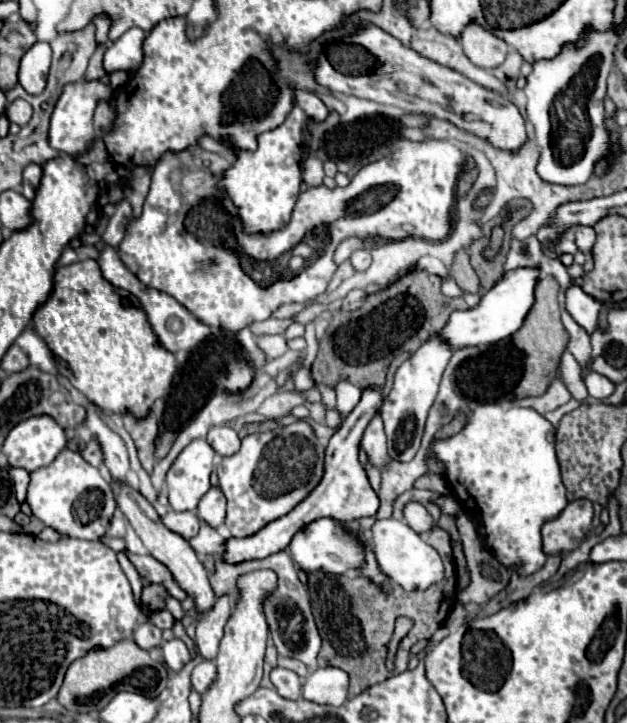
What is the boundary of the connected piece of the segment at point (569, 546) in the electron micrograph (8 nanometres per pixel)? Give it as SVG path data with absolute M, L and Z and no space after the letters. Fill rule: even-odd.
M572 500L568 506L542 526L542 550L544 552L572 552L580 546L592 526L592 502Z

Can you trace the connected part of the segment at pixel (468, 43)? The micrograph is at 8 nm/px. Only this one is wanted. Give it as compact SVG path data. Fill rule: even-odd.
M470 22L462 36L460 36L464 54L480 68L496 68L504 62L506 54L508 54L508 44L494 36L492 32L486 32L486 28L482 28L480 24Z

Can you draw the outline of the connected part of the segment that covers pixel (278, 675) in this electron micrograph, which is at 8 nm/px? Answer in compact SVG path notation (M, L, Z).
M274 668L270 672L270 680L272 684L276 686L278 694L282 698L288 698L288 700L298 700L302 696L302 684L300 684L300 678L286 670L286 668Z

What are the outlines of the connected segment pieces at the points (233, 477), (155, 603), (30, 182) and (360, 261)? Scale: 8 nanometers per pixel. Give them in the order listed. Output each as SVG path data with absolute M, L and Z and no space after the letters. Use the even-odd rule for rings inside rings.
M298 420L278 432L264 432L264 434L250 434L242 440L242 448L234 456L222 458L220 466L216 468L216 474L220 478L220 490L224 492L228 500L228 514L226 514L226 528L234 538L252 536L260 528L264 528L268 522L288 514L322 478L322 466L324 466L324 446L320 440L312 434L312 428Z
M150 584L150 586L144 588L144 592L142 592L144 604L148 604L152 610L164 608L164 598L166 598L166 596L168 596L166 590L164 590L162 586L158 586L158 584Z
M28 164L26 166L26 170L24 170L24 182L22 182L22 186L24 186L22 194L28 200L34 198L34 192L36 192L36 188L40 184L40 176L42 176L42 168L38 164Z
M368 248L356 250L356 252L350 256L350 262L352 262L352 266L354 266L356 272L364 272L364 270L370 266L370 262L372 262L370 250L368 250Z

